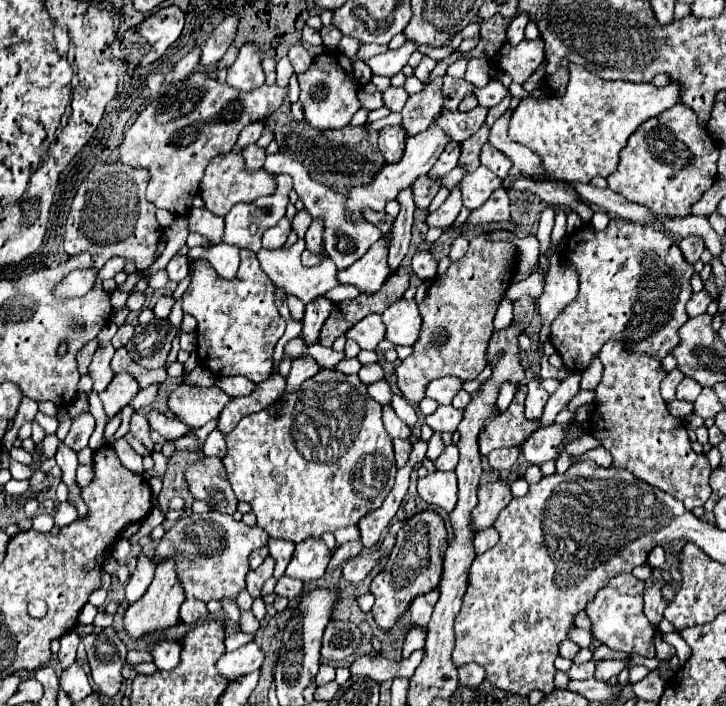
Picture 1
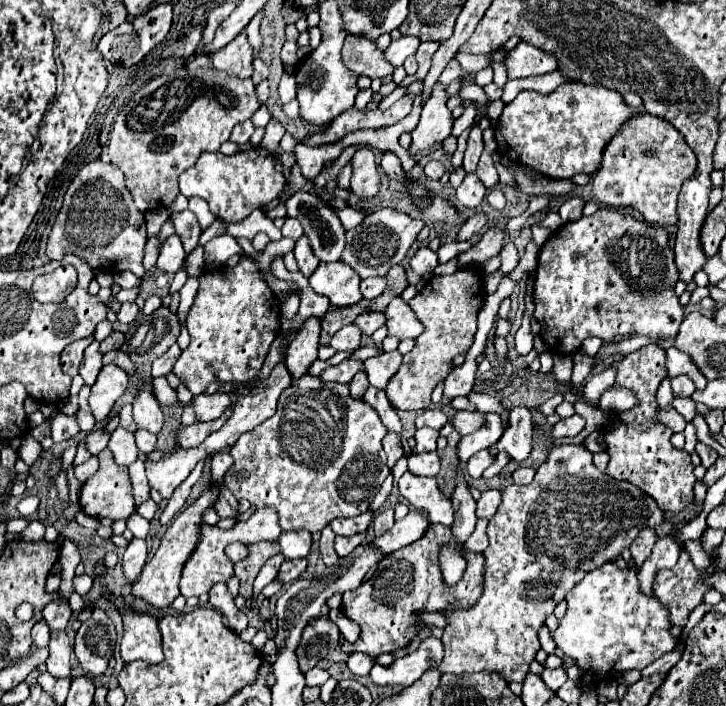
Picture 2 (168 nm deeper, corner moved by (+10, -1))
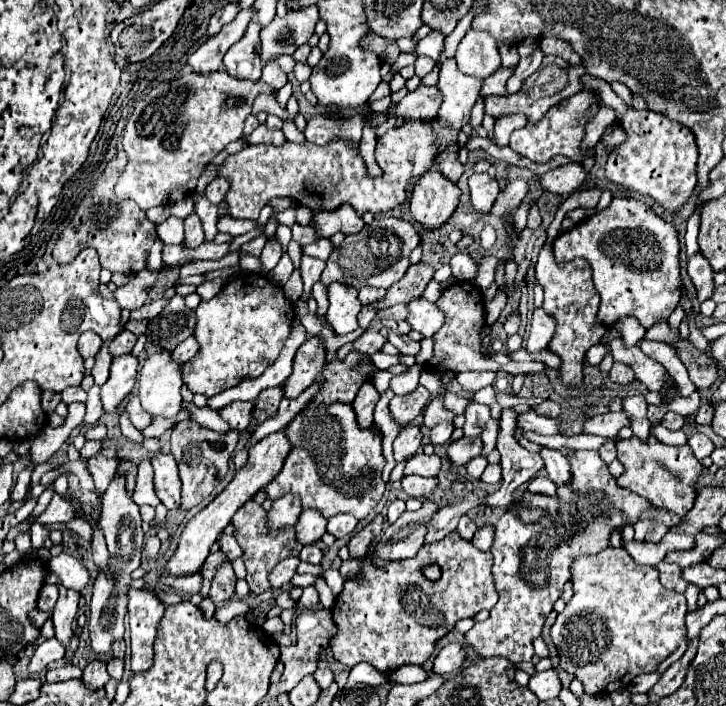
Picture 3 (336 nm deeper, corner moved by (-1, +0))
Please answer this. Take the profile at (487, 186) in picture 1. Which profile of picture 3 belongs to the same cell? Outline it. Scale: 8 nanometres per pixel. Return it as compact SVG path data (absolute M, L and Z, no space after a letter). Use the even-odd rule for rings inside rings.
M474 173L470 177L470 197L472 197L472 205L478 213L490 213L496 197L500 193L498 181L494 177L490 177L488 173Z

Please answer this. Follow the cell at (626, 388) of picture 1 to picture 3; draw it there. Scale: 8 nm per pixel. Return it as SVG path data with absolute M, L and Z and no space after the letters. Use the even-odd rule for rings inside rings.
M650 435L648 441L640 441L638 437L620 439L616 443L616 449L618 449L616 459L624 465L624 473L616 479L616 483L620 487L624 487L632 493L638 493L640 497L648 499L654 507L672 511L678 517L684 517L692 509L692 503L696 497L694 483L702 471L702 465L694 457L694 453L688 445L670 447L670 445L656 441Z

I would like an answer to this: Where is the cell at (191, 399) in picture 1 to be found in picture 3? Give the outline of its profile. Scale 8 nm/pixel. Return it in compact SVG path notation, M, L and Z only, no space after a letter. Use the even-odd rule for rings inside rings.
M236 401L224 409L220 409L220 415L222 419L236 431L250 431L252 423L254 423L254 417L252 417L252 411L254 411L254 403L248 403L248 401Z

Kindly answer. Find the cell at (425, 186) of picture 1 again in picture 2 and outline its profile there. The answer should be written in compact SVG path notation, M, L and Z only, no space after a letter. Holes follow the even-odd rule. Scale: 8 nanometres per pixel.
M437 160L425 164L425 176L427 176L427 180L439 180L439 178L443 176L443 172L445 172L445 168L443 168L443 164L437 162Z

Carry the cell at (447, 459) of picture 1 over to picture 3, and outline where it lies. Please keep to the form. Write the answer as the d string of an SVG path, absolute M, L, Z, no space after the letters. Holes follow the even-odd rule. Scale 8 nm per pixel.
M418 451L412 459L408 459L404 467L404 475L422 475L422 477L436 477L440 471L440 457L438 455L424 455Z

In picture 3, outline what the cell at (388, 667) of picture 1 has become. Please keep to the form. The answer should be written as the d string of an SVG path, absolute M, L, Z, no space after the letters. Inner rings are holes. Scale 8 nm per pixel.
M450 643L434 659L434 673L436 675L454 673L458 667L464 665L464 661L466 661L466 649L464 649L464 645Z

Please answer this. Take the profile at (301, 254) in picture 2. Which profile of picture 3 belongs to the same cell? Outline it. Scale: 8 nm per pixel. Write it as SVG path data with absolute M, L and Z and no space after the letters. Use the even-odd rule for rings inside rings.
M302 257L302 267L300 267L300 275L302 275L302 283L304 283L304 292L301 300L306 302L312 293L314 283L320 279L322 271L324 271L326 263L320 259L312 259L312 257Z

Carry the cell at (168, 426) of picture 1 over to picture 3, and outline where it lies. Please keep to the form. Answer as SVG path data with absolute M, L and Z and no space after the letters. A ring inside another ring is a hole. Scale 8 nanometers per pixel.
M158 351L150 355L144 361L144 367L140 371L140 387L138 387L138 397L142 401L142 407L152 415L152 417L174 417L182 409L182 395L180 387L184 385L182 381L182 365L172 359L170 351Z

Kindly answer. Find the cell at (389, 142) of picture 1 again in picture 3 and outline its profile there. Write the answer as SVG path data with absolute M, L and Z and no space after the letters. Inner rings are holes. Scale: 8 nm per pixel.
M440 171L422 175L410 197L412 217L428 231L440 229L456 211L460 189Z

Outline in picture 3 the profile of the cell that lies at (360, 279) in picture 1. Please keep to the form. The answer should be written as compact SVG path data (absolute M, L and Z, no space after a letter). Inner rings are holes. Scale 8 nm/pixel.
M332 283L332 287L328 287L328 301L330 307L326 319L338 335L358 329L358 311L362 307L358 301L358 289Z

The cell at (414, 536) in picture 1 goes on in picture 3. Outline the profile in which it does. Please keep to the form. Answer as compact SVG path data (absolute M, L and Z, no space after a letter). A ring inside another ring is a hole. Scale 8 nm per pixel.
M456 531L436 543L426 543L420 553L412 559L390 561L384 567L378 567L370 561L362 563L356 579L344 583L342 593L336 597L332 607L332 619L338 627L336 635L330 639L334 659L346 667L354 667L362 661L376 667L380 673L394 673L402 665L422 665L432 653L438 639L448 635L456 621L474 617L480 609L492 609L498 595L492 583L492 555L478 551L470 541L462 539ZM428 563L438 563L442 577L438 583L430 583L420 569Z

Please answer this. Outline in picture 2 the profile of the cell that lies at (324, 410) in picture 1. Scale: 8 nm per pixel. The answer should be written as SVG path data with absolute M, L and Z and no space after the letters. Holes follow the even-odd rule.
M305 374L295 380L281 396L277 412L251 432L245 432L229 450L233 466L223 476L225 486L235 494L237 500L245 498L255 510L275 508L279 514L279 526L283 532L309 530L321 532L331 520L343 516L359 516L365 512L381 482L391 472L383 450L383 436L387 434L375 408L365 400L353 398L349 386L341 382L323 382L321 378Z

